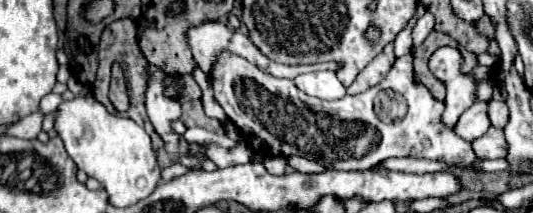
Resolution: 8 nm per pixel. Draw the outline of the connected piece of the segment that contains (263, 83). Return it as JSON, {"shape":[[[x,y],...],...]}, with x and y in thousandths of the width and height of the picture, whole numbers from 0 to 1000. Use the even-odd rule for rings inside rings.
{"shape":[[[418,249],[407,277],[396,343],[396,399],[403,465],[415,484],[426,549],[445,587],[456,653],[475,709],[490,709],[493,728],[565,728],[595,756],[610,793],[636,803],[696,793],[722,746],[767,728],[779,746],[831,746],[865,793],[884,784],[895,746],[884,671],[827,587],[824,549],[831,531],[831,484],[812,465],[794,399],[775,390],[775,258],[745,268],[726,362],[700,418],[666,455],[651,446],[632,474],[580,455],[561,427],[546,371],[520,371],[463,277],[430,249]],[[715,418],[741,418],[764,455],[767,521],[752,568],[726,587],[700,531],[700,455]],[[647,559],[670,559],[674,577],[659,577],[647,615]]]}

